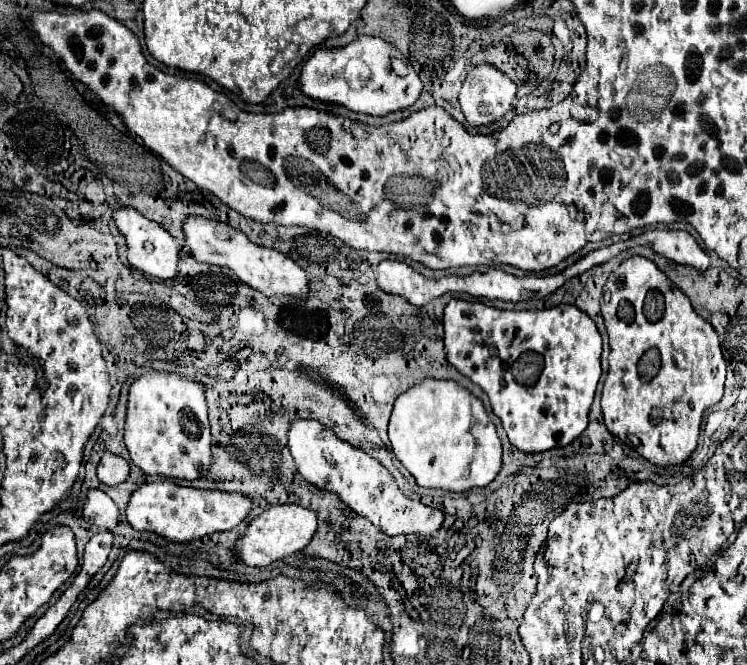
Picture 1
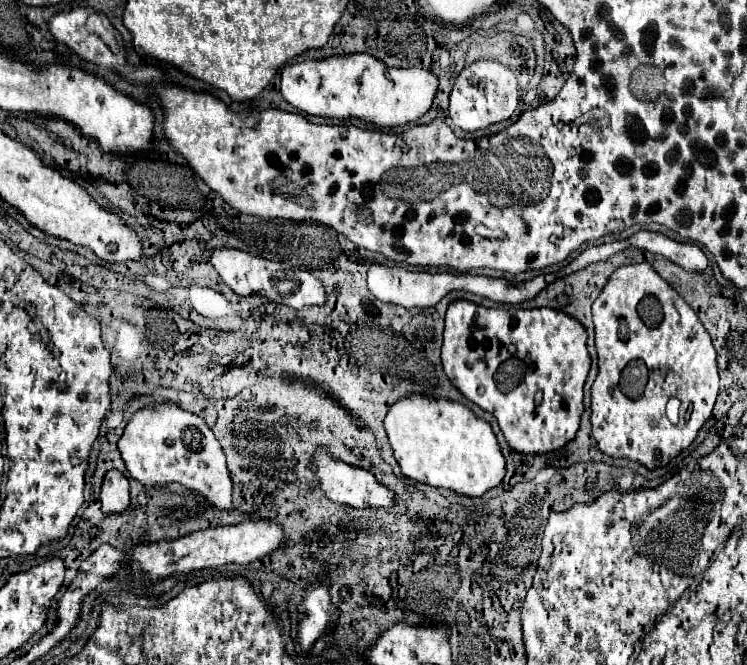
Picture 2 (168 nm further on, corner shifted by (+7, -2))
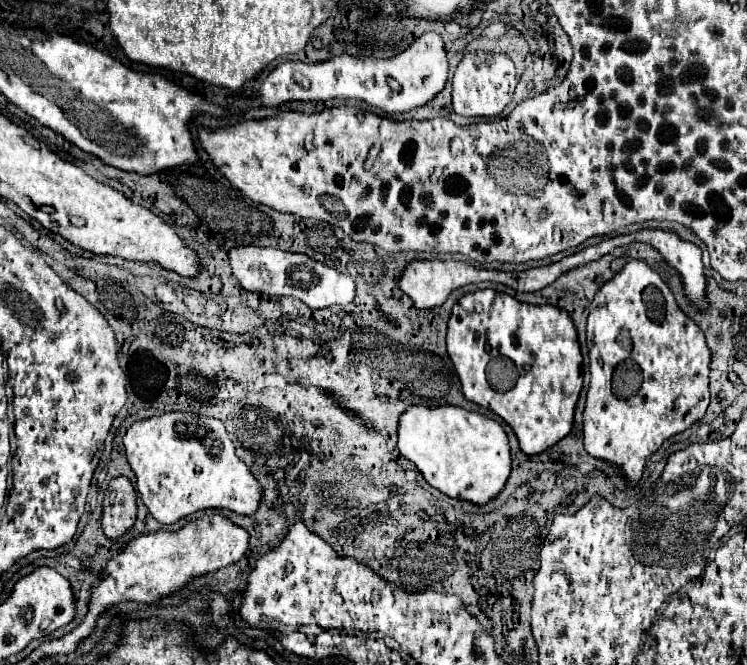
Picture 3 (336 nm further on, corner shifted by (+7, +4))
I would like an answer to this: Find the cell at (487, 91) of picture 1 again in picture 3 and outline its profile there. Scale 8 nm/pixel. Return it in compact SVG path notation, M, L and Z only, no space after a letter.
M468 52L460 60L456 74L454 74L454 90L452 90L452 104L454 112L466 118L494 118L498 116L506 104L514 96L516 88L516 70L514 62L504 54L488 54L488 52Z

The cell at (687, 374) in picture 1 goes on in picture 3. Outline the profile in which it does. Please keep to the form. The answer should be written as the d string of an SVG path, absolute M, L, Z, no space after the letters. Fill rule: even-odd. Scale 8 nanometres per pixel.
M642 260L628 262L596 292L590 304L586 344L592 378L584 408L584 448L590 456L616 466L632 488L642 478L646 460L662 442L684 432L704 416L710 400L710 350L702 330L678 308L666 282ZM594 342L610 346L594 350Z

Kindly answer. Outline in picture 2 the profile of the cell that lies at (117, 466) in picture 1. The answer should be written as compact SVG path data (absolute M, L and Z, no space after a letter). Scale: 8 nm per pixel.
M108 470L102 482L102 510L104 514L120 514L128 508L130 504L130 488L128 488L128 478L120 470Z

